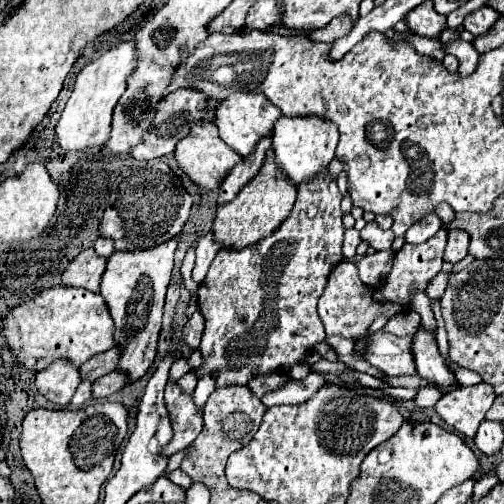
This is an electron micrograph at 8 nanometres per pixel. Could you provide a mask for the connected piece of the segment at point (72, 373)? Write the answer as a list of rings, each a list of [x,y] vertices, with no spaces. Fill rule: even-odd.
[[[52,363],[44,371],[36,373],[36,389],[42,393],[48,401],[56,405],[68,405],[76,387],[78,387],[78,367],[72,363]]]

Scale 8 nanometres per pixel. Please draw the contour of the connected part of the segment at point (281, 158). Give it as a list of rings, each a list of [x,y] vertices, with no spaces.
[[[280,115],[280,119],[274,125],[274,139],[272,139],[272,149],[276,153],[278,165],[286,171],[286,175],[294,183],[302,183],[310,177],[314,177],[318,171],[322,171],[332,159],[334,151],[338,145],[338,127],[330,119],[322,119],[316,115],[308,117],[286,117]]]

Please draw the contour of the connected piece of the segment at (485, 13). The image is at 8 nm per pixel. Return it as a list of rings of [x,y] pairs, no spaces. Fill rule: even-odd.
[[[480,7],[478,11],[466,15],[462,27],[464,27],[466,31],[470,31],[474,37],[478,37],[478,35],[484,35],[484,33],[488,31],[488,27],[492,27],[492,23],[496,23],[498,17],[500,17],[500,15],[498,15],[494,9],[490,9],[490,7]]]

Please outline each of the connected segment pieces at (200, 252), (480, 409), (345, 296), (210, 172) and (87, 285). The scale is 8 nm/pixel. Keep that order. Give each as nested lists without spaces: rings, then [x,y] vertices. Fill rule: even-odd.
[[[208,231],[206,235],[200,237],[198,247],[196,247],[196,265],[194,265],[194,271],[192,271],[192,277],[194,277],[196,283],[202,283],[202,279],[208,273],[210,263],[214,261],[214,257],[220,249],[222,249],[222,245],[214,239],[212,231]]]
[[[480,383],[474,387],[460,387],[444,395],[434,409],[458,433],[474,437],[480,423],[484,421],[486,411],[492,407],[492,401],[494,401],[492,387],[488,383]]]
[[[440,229],[432,239],[428,239],[422,245],[404,243],[404,247],[400,251],[396,251],[396,255],[394,255],[392,271],[390,271],[388,279],[384,281],[386,285],[382,285],[378,289],[364,285],[356,273],[356,265],[352,261],[342,259],[330,271],[326,289],[318,301],[318,315],[324,323],[326,335],[342,335],[348,339],[358,339],[366,333],[366,329],[370,327],[370,323],[376,317],[380,317],[380,315],[392,317],[392,315],[400,313],[404,307],[408,307],[412,293],[424,291],[430,277],[440,273],[444,247],[446,247],[446,231],[444,229]]]
[[[198,121],[192,123],[190,133],[178,141],[174,157],[180,165],[180,169],[188,175],[190,181],[194,181],[196,185],[200,185],[206,191],[212,191],[216,187],[220,187],[222,179],[226,177],[226,171],[230,171],[230,167],[234,167],[234,163],[242,161],[242,157],[232,151],[220,137],[218,137],[218,129],[214,123],[210,121]]]
[[[92,247],[80,251],[64,269],[62,283],[72,287],[84,287],[88,291],[98,293],[100,289],[100,277],[104,273],[106,259],[96,255]]]

